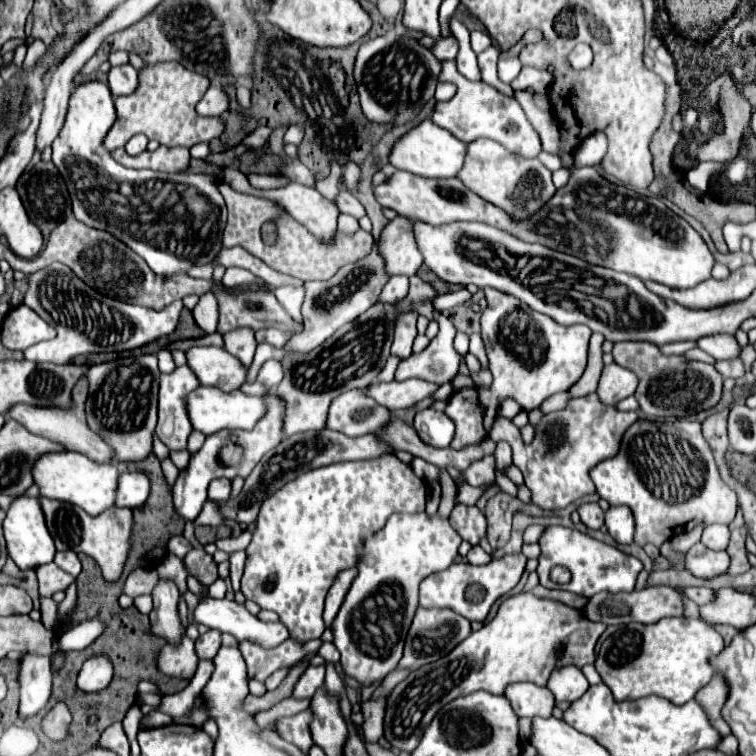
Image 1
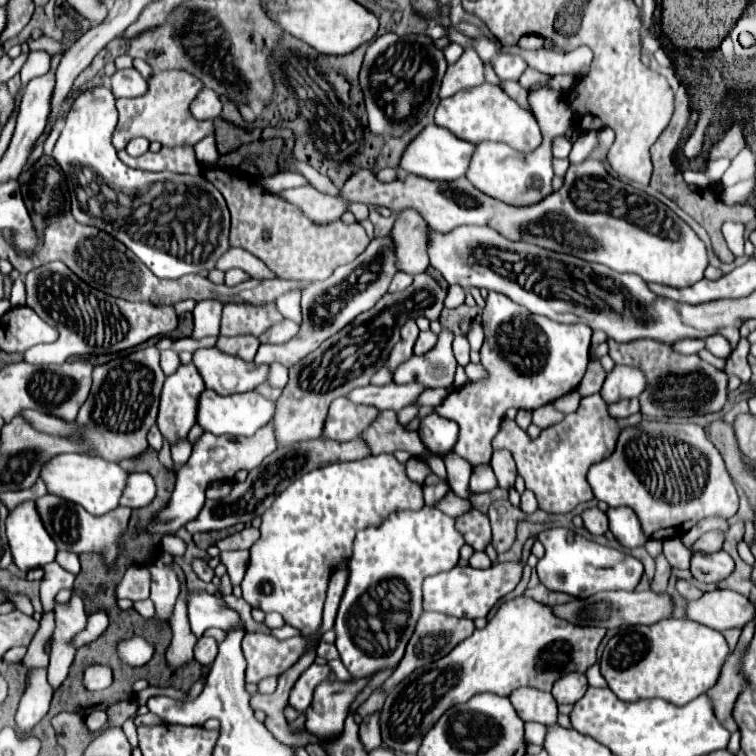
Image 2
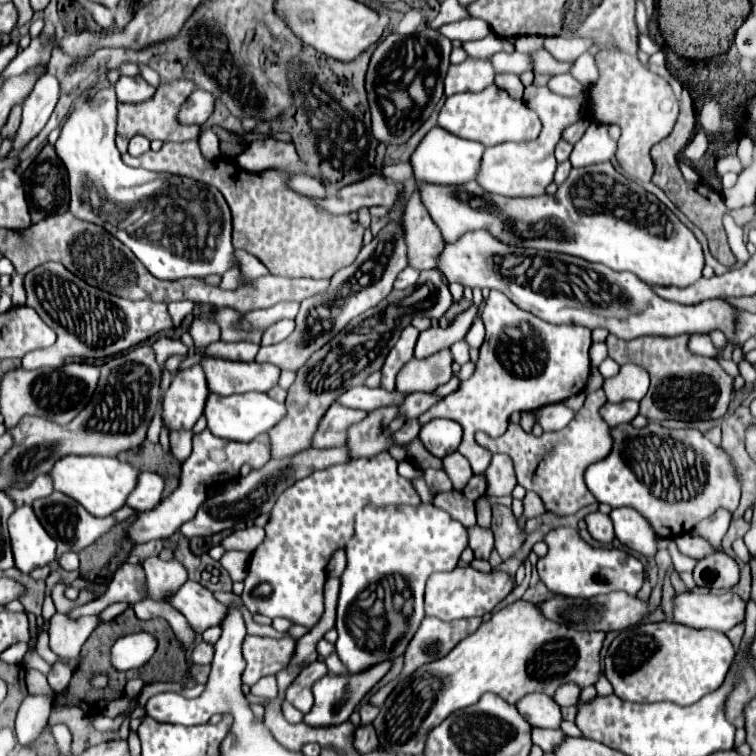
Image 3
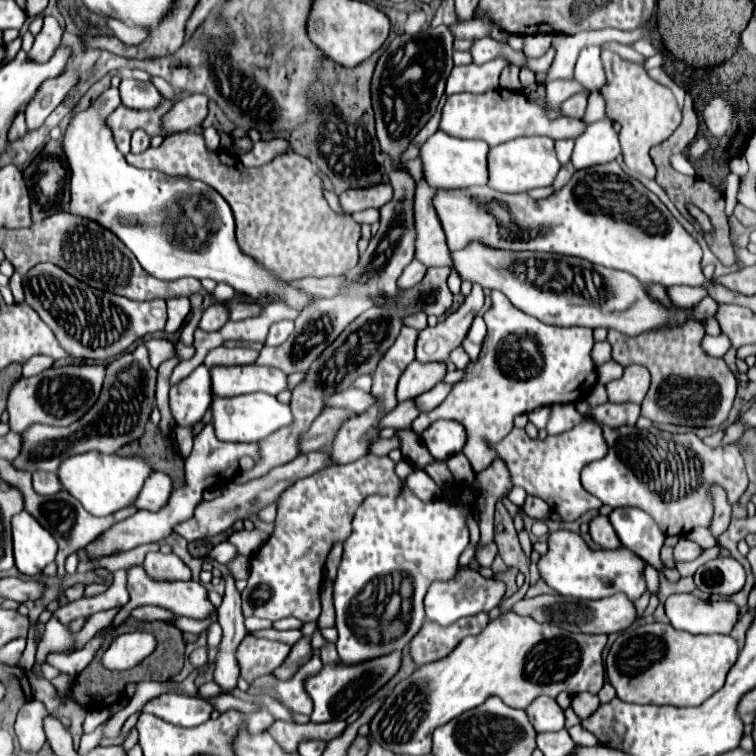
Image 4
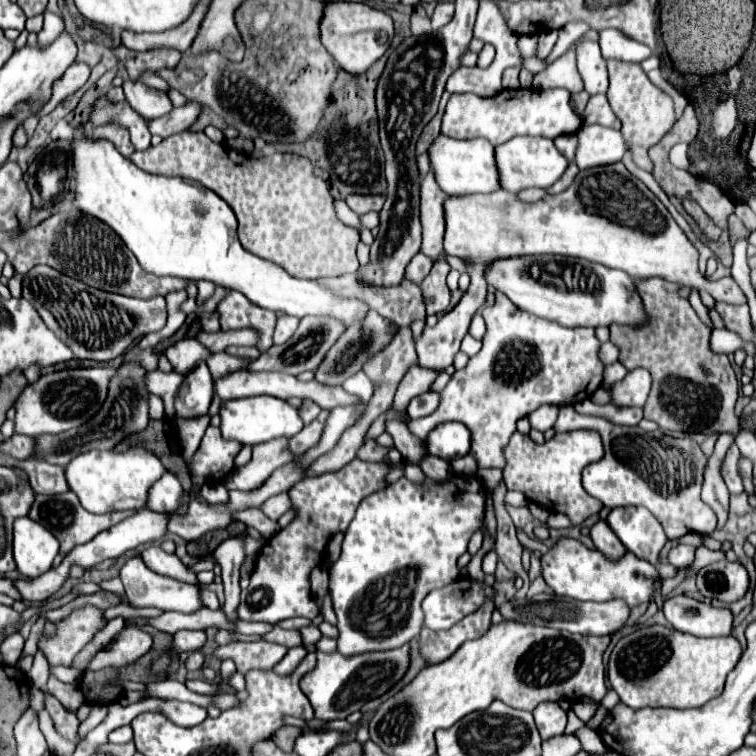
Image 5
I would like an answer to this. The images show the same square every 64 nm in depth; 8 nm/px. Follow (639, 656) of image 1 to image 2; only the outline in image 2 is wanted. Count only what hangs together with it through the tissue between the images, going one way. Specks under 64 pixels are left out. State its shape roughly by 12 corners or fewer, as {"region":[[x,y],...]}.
{"region":[[624,626],[600,672],[620,700],[684,706],[716,684],[718,630]]}

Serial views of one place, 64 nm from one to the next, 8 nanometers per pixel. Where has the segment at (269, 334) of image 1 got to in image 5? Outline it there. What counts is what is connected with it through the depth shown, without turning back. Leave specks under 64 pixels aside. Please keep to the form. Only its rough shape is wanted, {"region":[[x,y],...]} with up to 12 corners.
{"region":[[278,318],[274,344],[284,344],[294,334],[298,318]]}

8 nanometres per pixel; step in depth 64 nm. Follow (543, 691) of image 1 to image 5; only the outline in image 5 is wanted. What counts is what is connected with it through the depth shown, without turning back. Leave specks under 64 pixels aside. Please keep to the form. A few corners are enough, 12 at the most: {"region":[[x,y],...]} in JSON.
{"region":[[540,702],[534,722],[544,740],[566,728],[558,702]]}

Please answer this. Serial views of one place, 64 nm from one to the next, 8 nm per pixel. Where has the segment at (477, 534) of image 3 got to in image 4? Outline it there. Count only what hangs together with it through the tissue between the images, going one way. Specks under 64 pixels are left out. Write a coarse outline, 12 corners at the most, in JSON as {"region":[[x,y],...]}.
{"region":[[496,544],[476,546],[476,560],[480,566],[492,566]]}

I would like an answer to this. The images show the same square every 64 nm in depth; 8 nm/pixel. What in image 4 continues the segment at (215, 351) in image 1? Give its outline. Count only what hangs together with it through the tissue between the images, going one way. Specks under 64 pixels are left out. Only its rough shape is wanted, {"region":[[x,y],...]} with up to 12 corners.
{"region":[[258,364],[210,368],[212,392],[278,394],[286,374]]}

